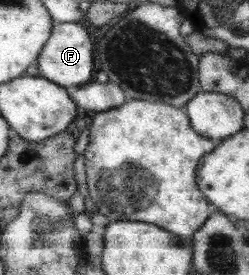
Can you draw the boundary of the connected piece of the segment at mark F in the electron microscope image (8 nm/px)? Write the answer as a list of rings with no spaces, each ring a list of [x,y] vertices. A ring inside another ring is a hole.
[[[62,22],[54,25],[53,32],[46,42],[45,48],[39,54],[36,63],[41,76],[50,79],[59,86],[79,86],[91,82],[93,77],[92,45],[87,30],[76,22]]]

